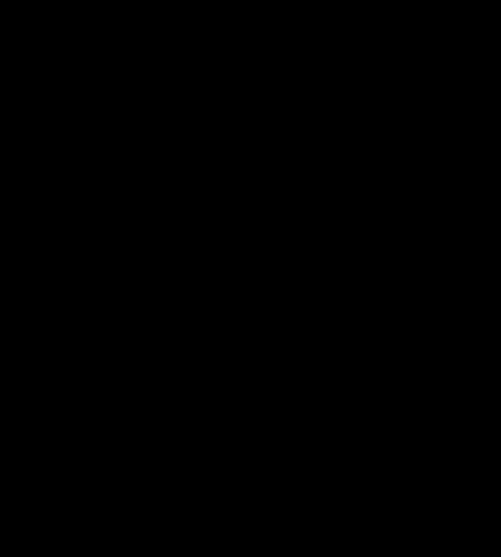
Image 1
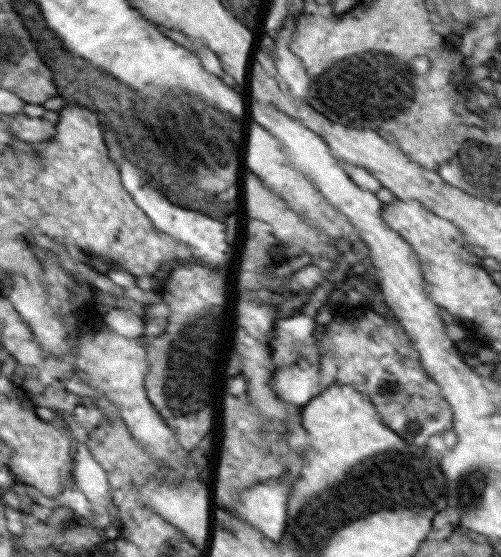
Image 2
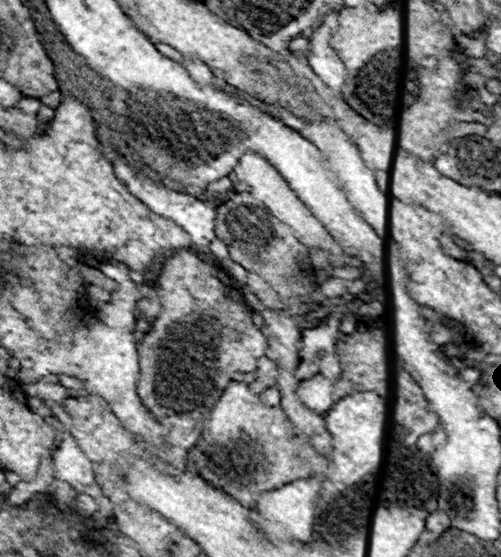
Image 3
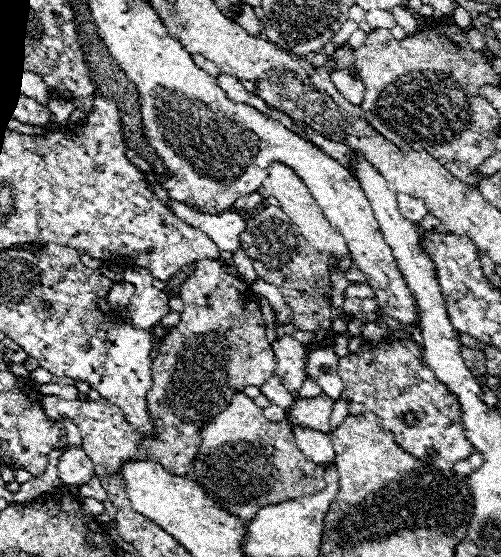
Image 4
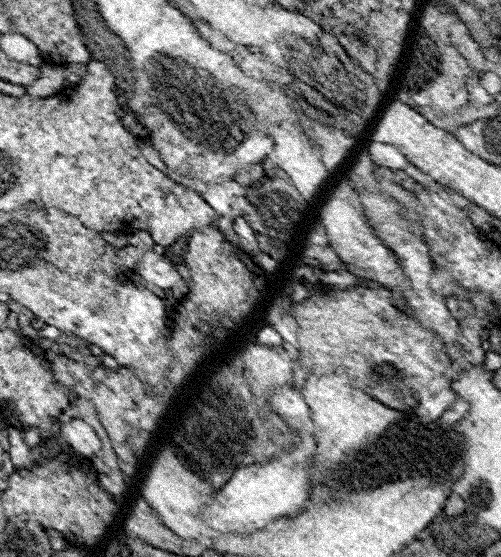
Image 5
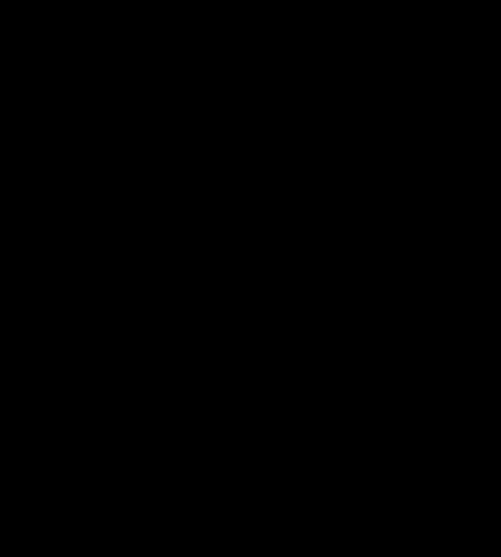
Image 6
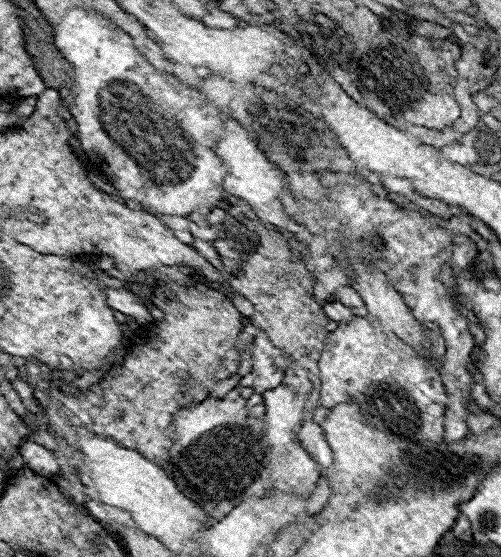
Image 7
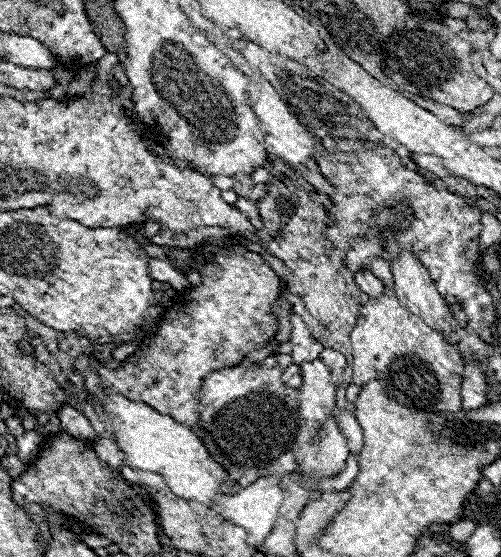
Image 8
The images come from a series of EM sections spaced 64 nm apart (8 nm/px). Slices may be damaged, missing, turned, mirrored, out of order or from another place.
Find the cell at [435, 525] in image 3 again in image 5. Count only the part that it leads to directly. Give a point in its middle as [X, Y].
[455, 506]

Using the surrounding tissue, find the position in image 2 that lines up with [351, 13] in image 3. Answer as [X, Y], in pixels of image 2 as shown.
[309, 21]

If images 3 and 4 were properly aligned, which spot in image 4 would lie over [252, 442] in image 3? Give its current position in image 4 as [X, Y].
[256, 455]

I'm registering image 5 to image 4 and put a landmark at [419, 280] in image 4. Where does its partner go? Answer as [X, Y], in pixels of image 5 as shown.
[397, 229]

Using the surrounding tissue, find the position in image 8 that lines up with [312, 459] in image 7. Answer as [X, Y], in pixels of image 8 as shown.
[343, 436]

